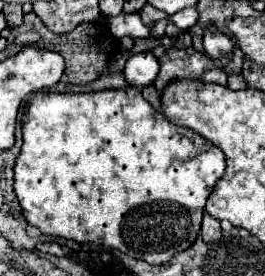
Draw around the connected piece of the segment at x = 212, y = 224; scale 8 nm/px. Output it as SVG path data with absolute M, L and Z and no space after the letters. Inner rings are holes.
M204 216L204 220L202 220L202 230L200 230L200 236L204 238L204 240L208 240L208 242L214 242L214 240L220 240L220 236L222 236L222 228L220 228L220 222L216 220L216 218L212 218L212 216Z

